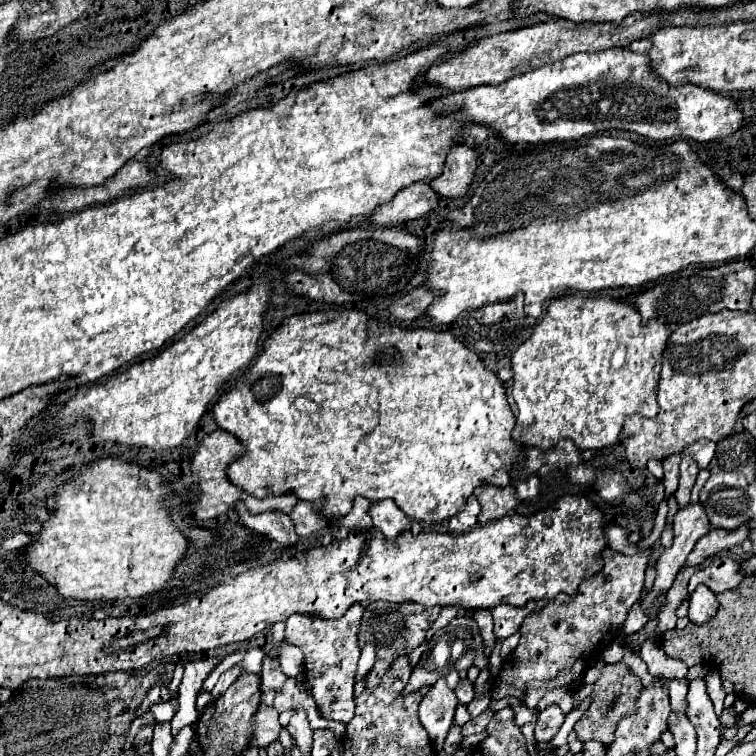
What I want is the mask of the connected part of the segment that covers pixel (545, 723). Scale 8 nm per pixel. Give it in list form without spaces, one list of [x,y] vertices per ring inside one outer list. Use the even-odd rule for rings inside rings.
[[[550,705],[546,707],[536,723],[536,741],[538,743],[548,743],[554,739],[554,735],[558,733],[558,729],[564,723],[564,713],[558,705]]]

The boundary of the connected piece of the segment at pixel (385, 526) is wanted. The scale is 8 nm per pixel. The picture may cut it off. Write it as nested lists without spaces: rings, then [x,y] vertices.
[[[392,499],[378,501],[370,507],[370,517],[374,521],[374,527],[384,533],[386,539],[396,539],[400,531],[410,529],[410,519],[404,517],[404,513],[396,507]]]

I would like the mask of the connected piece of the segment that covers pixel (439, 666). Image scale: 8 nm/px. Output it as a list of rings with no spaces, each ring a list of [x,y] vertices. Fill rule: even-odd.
[[[454,617],[444,629],[438,629],[432,639],[426,645],[426,651],[422,653],[418,665],[414,665],[412,675],[408,679],[408,685],[402,689],[402,693],[412,693],[418,691],[420,687],[432,687],[440,677],[446,677],[450,671],[468,671],[474,665],[474,657],[478,653],[484,653],[486,645],[480,635],[480,627],[474,619],[470,617]]]

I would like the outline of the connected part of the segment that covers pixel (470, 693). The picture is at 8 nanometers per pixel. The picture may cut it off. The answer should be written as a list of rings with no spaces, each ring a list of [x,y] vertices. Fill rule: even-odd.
[[[460,681],[460,685],[456,687],[454,693],[456,693],[458,701],[464,703],[464,705],[468,705],[468,703],[474,699],[474,687],[472,687],[470,681]]]

